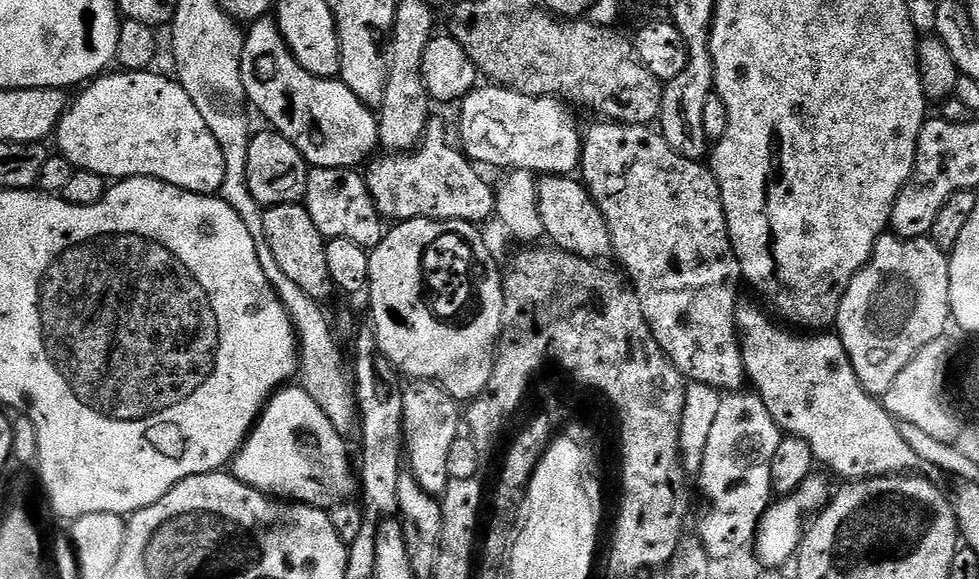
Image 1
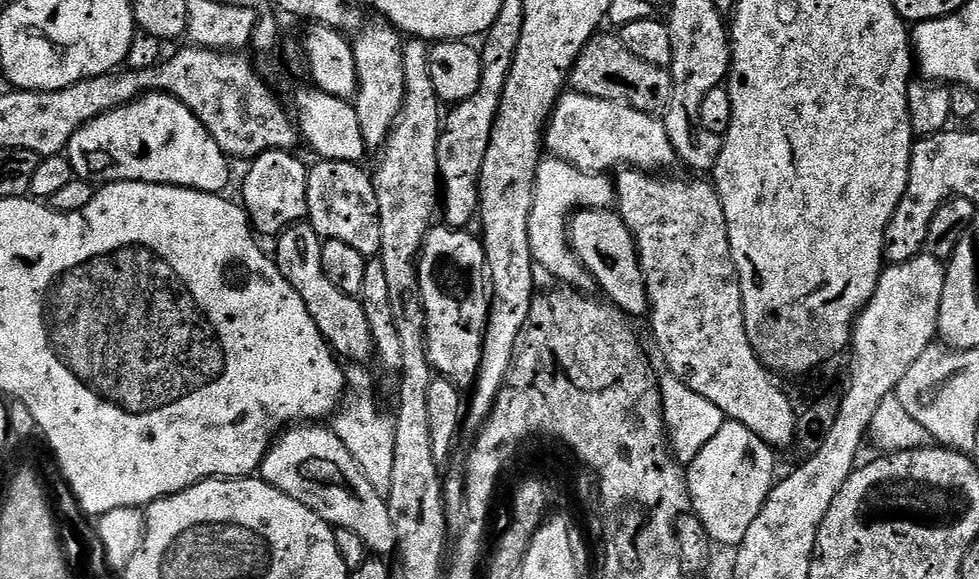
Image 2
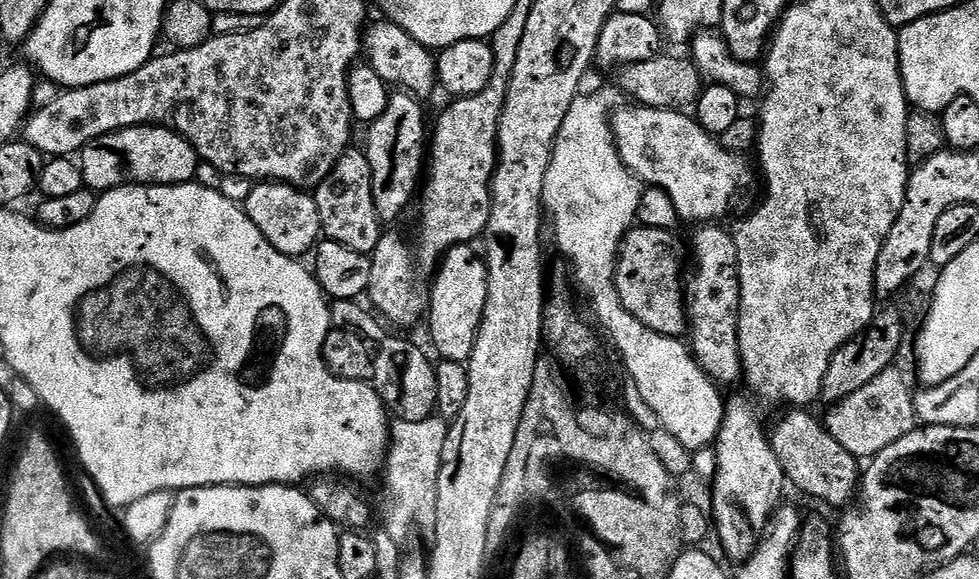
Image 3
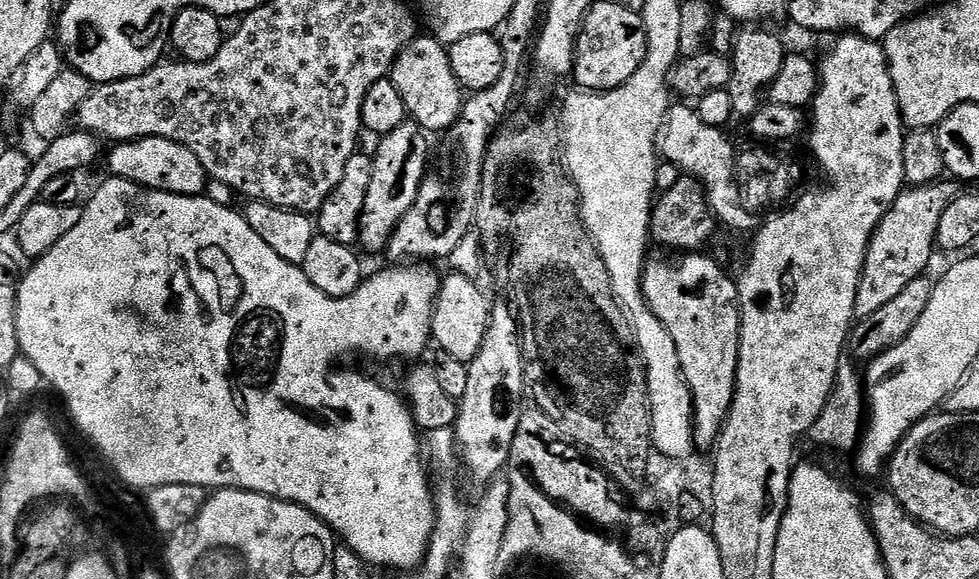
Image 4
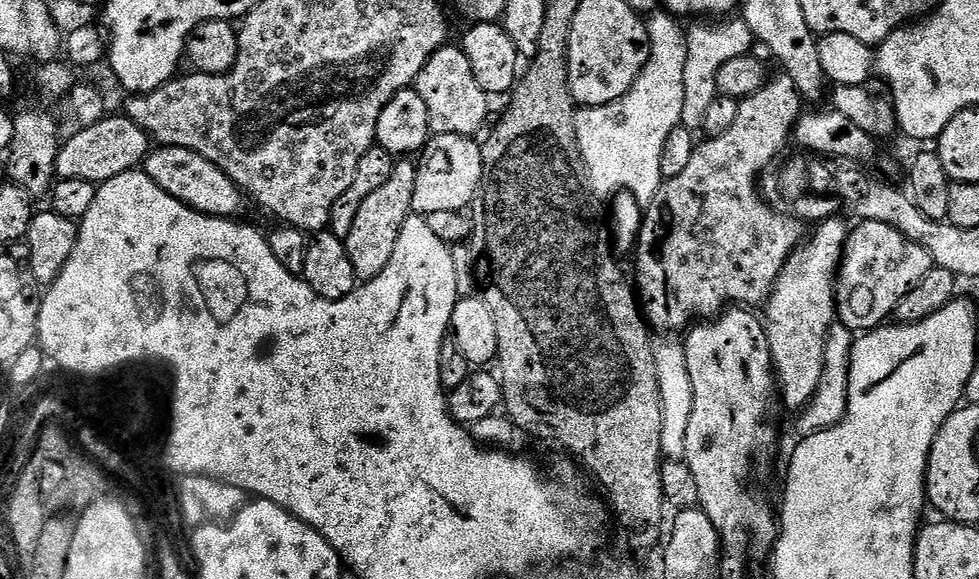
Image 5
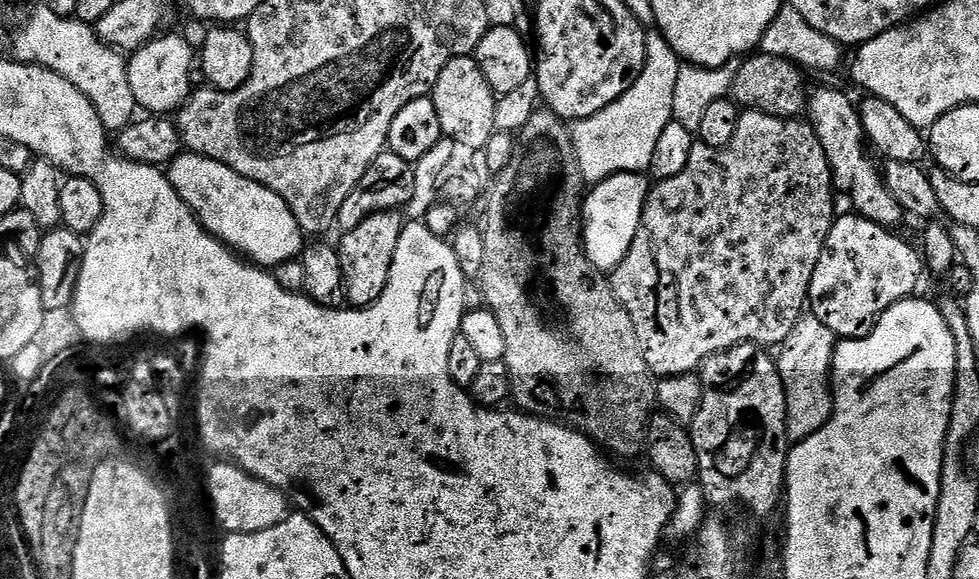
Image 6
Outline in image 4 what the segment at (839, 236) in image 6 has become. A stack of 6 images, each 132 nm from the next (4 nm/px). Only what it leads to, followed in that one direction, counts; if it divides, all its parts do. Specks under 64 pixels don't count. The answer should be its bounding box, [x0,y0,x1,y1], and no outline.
[856,182,958,318]

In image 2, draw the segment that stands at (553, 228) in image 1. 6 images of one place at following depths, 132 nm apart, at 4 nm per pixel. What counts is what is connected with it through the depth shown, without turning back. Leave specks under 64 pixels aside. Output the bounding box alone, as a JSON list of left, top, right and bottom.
[566,206,650,317]

